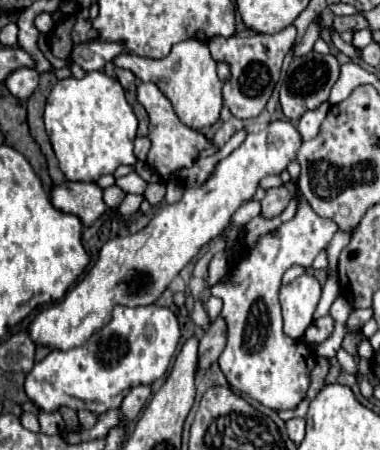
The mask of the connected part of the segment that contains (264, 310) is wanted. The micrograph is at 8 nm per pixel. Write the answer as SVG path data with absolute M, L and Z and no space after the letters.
M307 201L299 203L297 215L283 223L275 233L259 239L255 249L241 249L241 257L231 269L231 283L217 283L209 291L223 299L221 315L227 319L229 339L219 357L219 365L229 385L259 401L269 409L295 409L305 399L311 371L315 367L315 353L301 341L293 341L283 333L283 319L279 307L279 287L283 273L293 265L311 267L313 259L325 249L339 227L335 221L319 217Z

